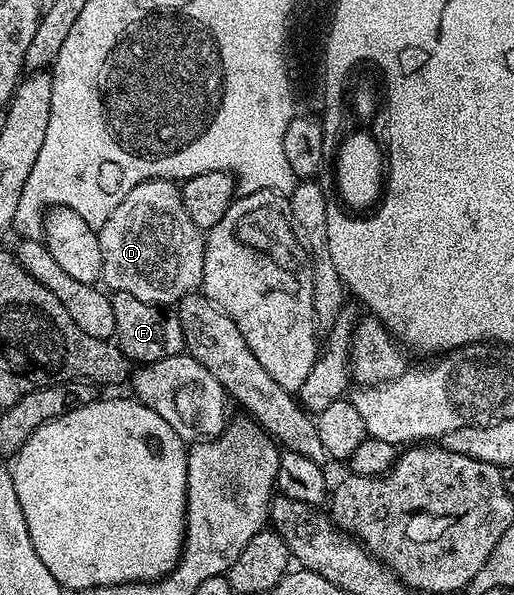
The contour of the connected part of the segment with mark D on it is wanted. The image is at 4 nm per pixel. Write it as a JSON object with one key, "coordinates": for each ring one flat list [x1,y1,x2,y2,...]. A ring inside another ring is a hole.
{"coordinates":[[173,180,140,182,97,229,102,279,111,293,127,292,140,302,174,306,202,286,206,238,188,218,181,187]]}

